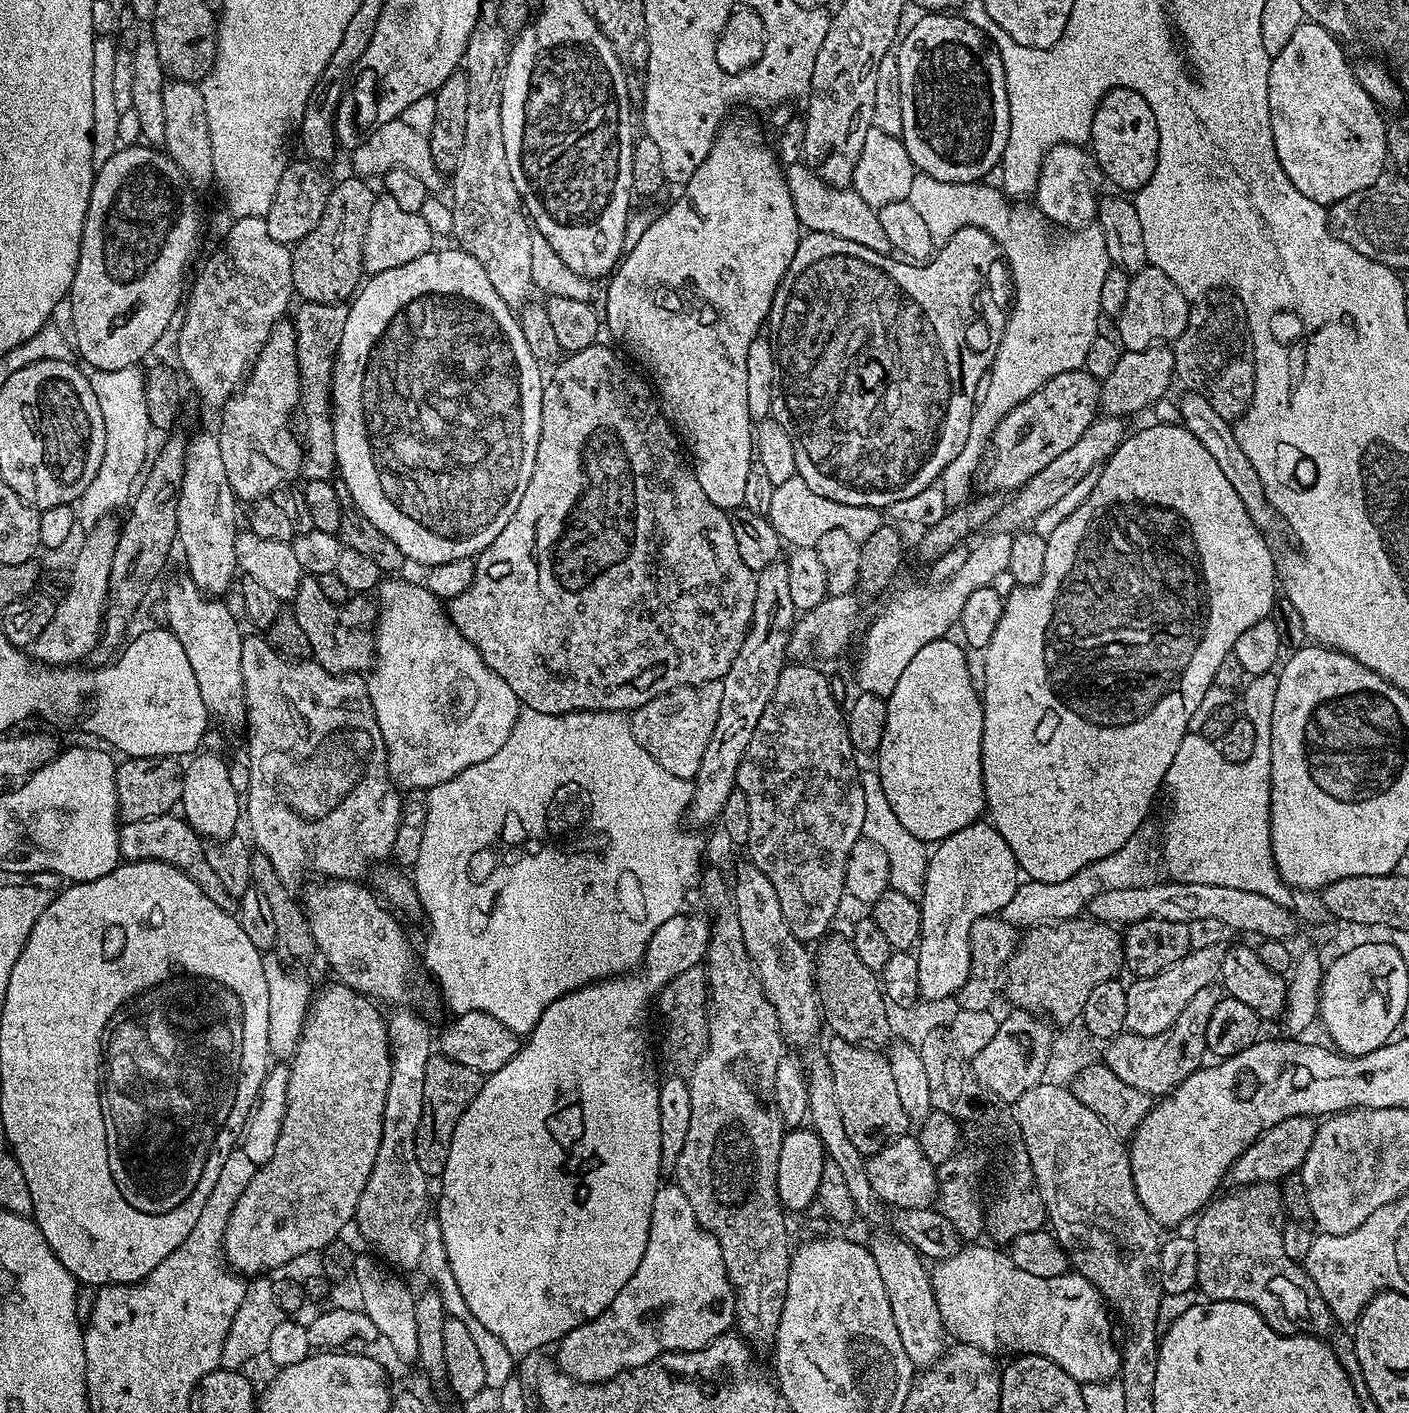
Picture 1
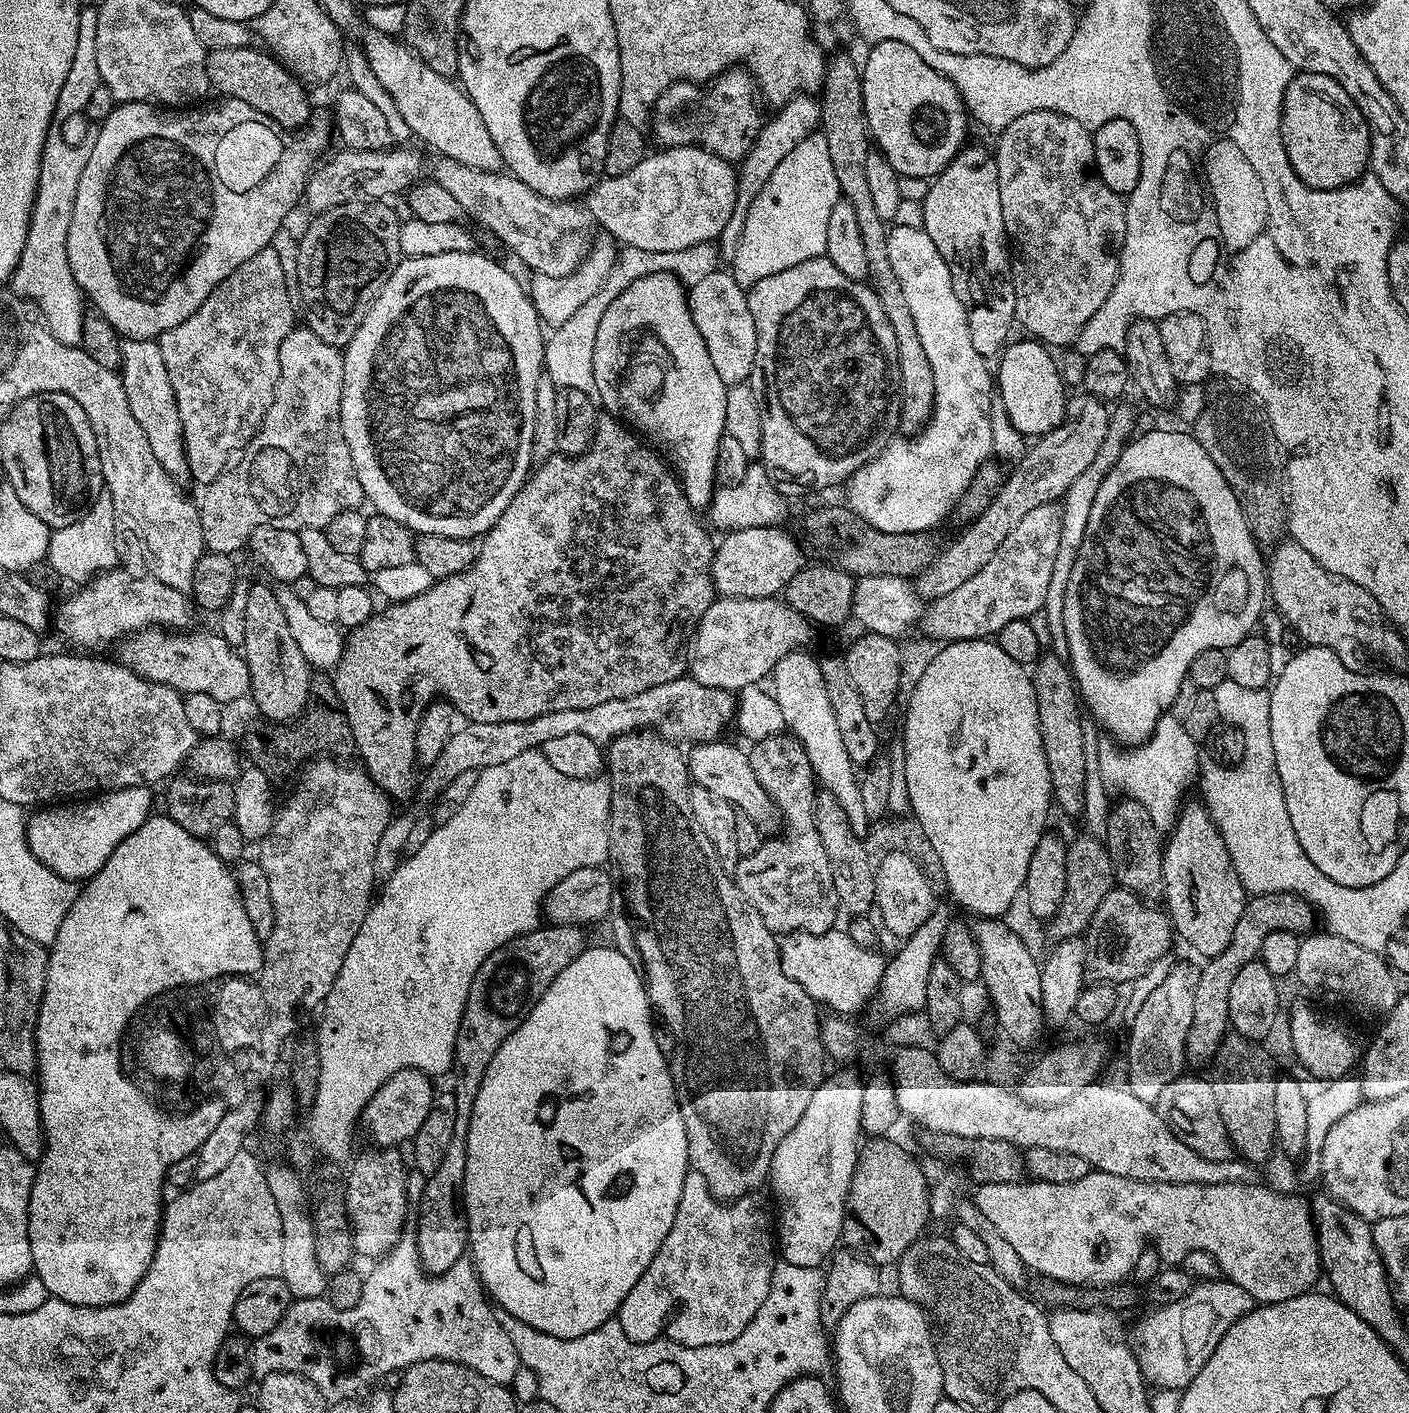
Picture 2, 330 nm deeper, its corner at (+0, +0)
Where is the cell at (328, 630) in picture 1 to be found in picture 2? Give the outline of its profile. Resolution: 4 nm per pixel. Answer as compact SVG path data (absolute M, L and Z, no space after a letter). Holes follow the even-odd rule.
M659 272L646 278L638 278L630 282L630 286L626 286L626 290L622 290L622 294L618 294L618 298L610 302L610 306L606 306L602 322L598 322L598 338L594 338L592 373L592 388L599 407L603 411L605 408L610 415L633 424L650 439L664 444L669 462L681 472L680 484L684 487L684 492L680 489L679 482L672 477L671 470L664 468L654 449L647 448L626 425L619 424L614 417L601 415L596 421L596 433L587 452L583 452L581 456L553 454L529 475L518 494L514 494L510 506L502 510L498 522L494 522L492 529L484 533L470 568L462 570L462 574L436 580L430 590L426 590L426 594L418 594L418 598L410 598L397 604L389 603L385 612L377 611L367 622L347 633L344 652L336 664L336 677L332 680L333 686L336 687L336 696L340 699L338 707L348 720L355 751L358 756L360 752L361 758L364 759L364 771L393 801L408 800L417 795L416 731L424 711L437 698L448 701L456 707L457 713L465 721L474 724L522 722L538 718L538 714L550 714L554 710L586 710L586 706L598 706L602 702L630 698L634 694L642 694L642 690L650 690L650 686L662 686L662 682L670 682L685 675L686 660L682 655L682 645L686 640L684 627L687 624L688 627L695 625L718 596L712 584L714 540L708 537L709 529L700 525L700 520L692 508L707 509L712 503L712 494L718 487L716 463L719 460L720 439L726 435L724 423L729 385L724 384L722 378L718 378L718 370L714 370L714 362L710 362L706 342L702 342L702 334L698 334L698 326L694 326L688 309L685 285L680 283L677 276Z

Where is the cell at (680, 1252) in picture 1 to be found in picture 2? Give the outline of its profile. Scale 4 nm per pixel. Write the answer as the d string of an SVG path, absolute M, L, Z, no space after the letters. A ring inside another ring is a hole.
M690 1170L686 1174L686 1182L682 1182L682 1198L678 1202L678 1214L674 1214L674 1226L670 1226L670 1234L666 1234L666 1242L662 1242L658 1254L654 1254L654 1262L650 1262L650 1266L646 1266L646 1274L642 1274L642 1278L638 1278L634 1290L630 1290L630 1294L626 1294L626 1302L622 1302L620 1307L618 1319L626 1338L630 1338L634 1342L650 1342L665 1336L667 1339L678 1341L679 1344L685 1344L687 1348L734 1342L734 1338L738 1338L738 1334L742 1334L742 1330L746 1330L746 1326L750 1326L754 1314L758 1314L762 1302L766 1302L766 1294L770 1294L772 1275L778 1263L778 1243L777 1237L774 1235L774 1212L770 1204L769 1208L760 1194L739 1196L731 1202L717 1200L713 1196L710 1186L706 1186L706 1178L702 1178L702 1174Z

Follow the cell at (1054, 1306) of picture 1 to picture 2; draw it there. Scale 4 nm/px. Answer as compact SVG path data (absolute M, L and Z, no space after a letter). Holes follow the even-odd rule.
M1217 1278L1193 1283L1191 1290L1184 1298L1178 1298L1176 1302L1161 1304L1148 1310L1152 1312L1146 1313L1144 1320L1140 1320L1136 1324L1136 1344L1134 1340L1134 1351L1145 1381L1156 1388L1184 1389L1187 1384L1194 1382L1198 1370L1202 1370L1202 1366L1206 1366L1206 1358L1210 1358L1210 1354L1214 1354L1218 1342L1222 1342L1222 1338L1230 1330L1230 1326L1234 1326L1234 1322L1238 1322L1238 1318L1251 1312L1253 1307L1252 1295L1246 1290L1242 1290L1242 1286L1230 1282L1227 1278Z

